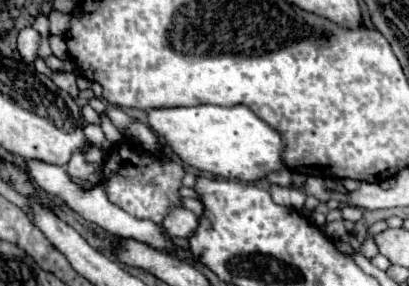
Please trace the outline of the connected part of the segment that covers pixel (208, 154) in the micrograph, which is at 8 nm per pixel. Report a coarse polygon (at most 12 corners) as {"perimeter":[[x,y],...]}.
{"perimeter":[[248,107],[148,109],[182,163],[222,179],[280,171],[282,137]]}

